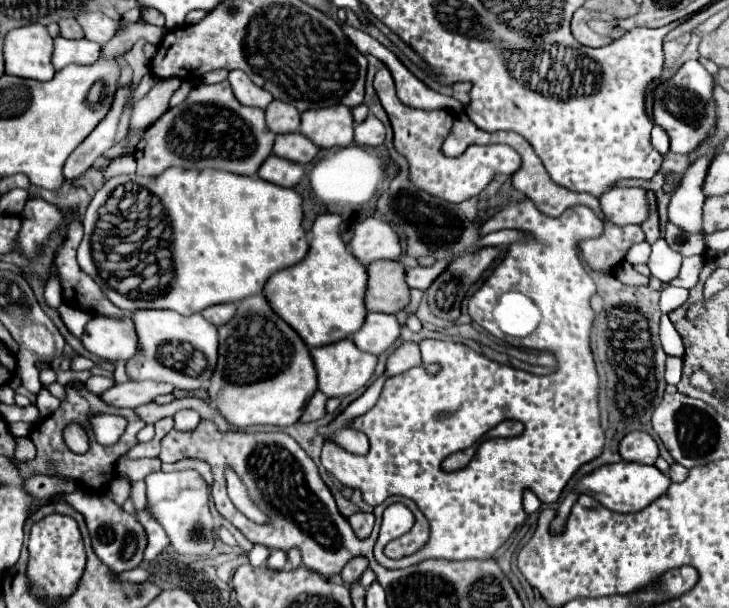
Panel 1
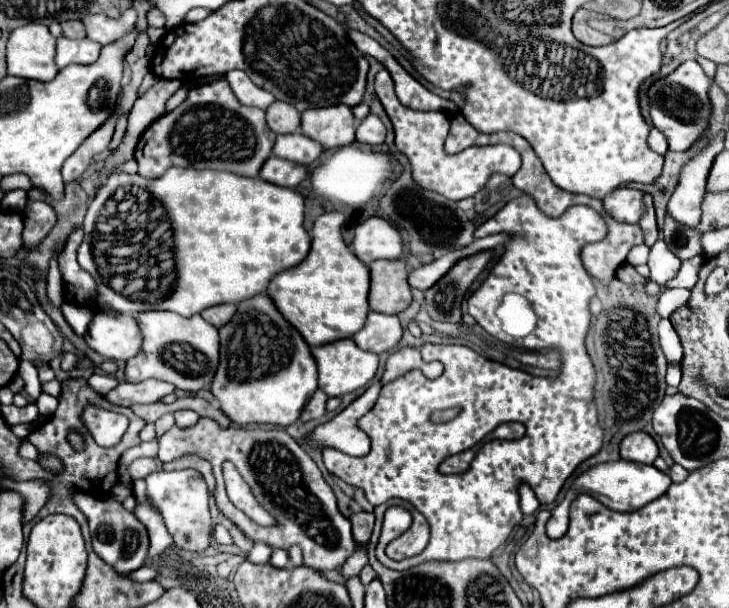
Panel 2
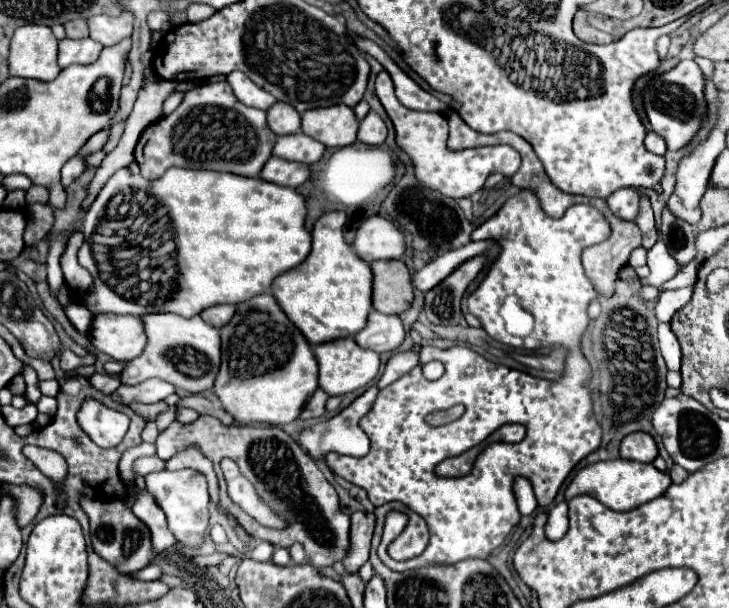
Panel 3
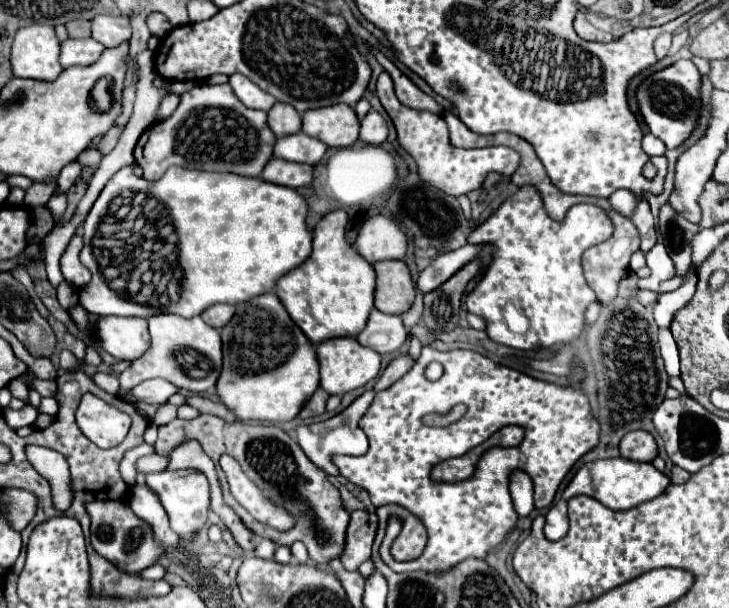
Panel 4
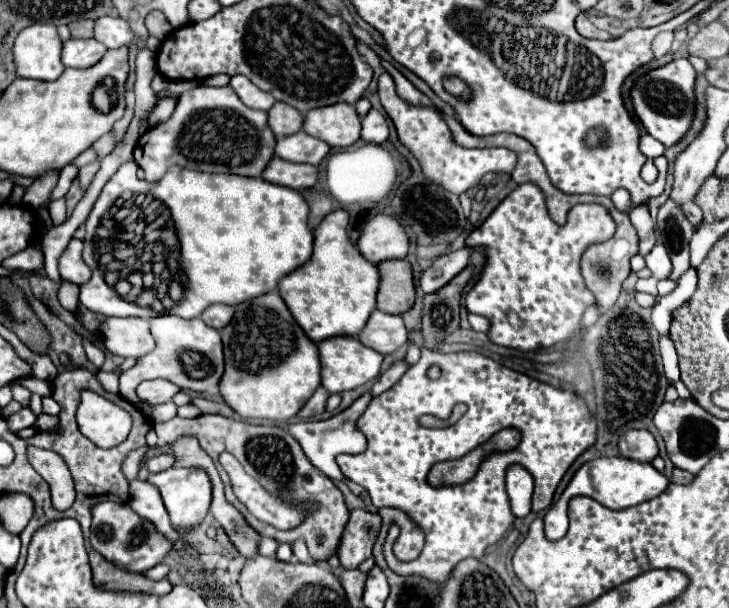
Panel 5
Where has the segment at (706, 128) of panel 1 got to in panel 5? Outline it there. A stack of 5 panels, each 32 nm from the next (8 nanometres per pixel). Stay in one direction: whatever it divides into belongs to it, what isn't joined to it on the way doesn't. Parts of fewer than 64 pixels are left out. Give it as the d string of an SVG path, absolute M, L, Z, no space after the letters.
M676 58L660 68L650 70L644 76L638 76L630 90L632 108L640 124L650 136L660 140L664 146L676 144L690 128L694 110L694 78L696 72L692 64L686 58Z

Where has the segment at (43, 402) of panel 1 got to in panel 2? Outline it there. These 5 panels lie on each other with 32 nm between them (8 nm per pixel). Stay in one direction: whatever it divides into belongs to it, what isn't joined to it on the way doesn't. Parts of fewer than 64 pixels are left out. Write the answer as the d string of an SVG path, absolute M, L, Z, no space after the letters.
M40 394L40 398L36 400L36 406L38 406L40 414L52 416L56 412L56 408L58 408L58 398L52 398L48 394Z

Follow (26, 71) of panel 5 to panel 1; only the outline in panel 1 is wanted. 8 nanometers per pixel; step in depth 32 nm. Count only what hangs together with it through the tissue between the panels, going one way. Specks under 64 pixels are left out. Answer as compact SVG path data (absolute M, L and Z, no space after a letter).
M28 24L8 32L4 40L6 74L20 78L52 80L56 70L52 66L54 38L42 24Z

